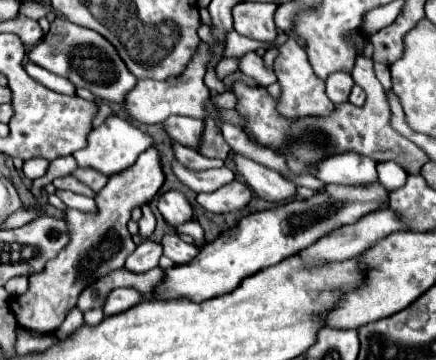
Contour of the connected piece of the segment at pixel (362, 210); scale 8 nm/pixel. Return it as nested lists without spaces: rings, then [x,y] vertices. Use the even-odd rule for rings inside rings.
[[[329,184],[321,192],[315,192],[307,200],[291,200],[283,206],[275,206],[263,212],[245,216],[237,226],[221,232],[221,236],[201,248],[201,252],[183,266],[173,266],[165,270],[165,280],[157,288],[155,298],[189,298],[201,302],[213,296],[227,294],[239,286],[239,282],[255,272],[269,268],[287,256],[293,256],[305,246],[315,244],[319,238],[331,234],[333,230],[355,224],[359,218],[379,210],[389,200],[389,192],[379,184],[363,186],[339,186]]]

